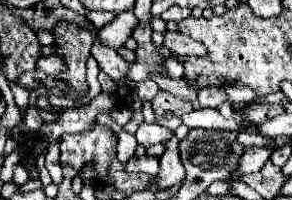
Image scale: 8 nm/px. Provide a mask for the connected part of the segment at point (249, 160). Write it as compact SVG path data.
M256 146L244 148L242 162L238 162L238 170L234 174L230 174L230 182L236 182L236 180L240 180L246 174L262 170L262 166L270 158L270 154L272 154L272 150L268 150L268 148L256 148Z

